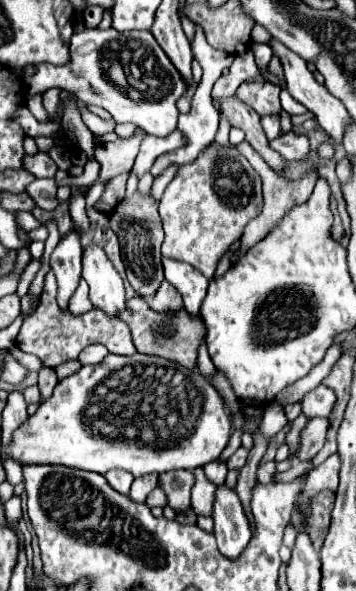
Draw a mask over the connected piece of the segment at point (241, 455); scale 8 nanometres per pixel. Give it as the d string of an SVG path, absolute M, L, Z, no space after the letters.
M239 448L229 460L227 460L227 468L229 470L239 470L239 468L243 468L243 464L245 464L245 460L247 460L247 450L245 448Z

